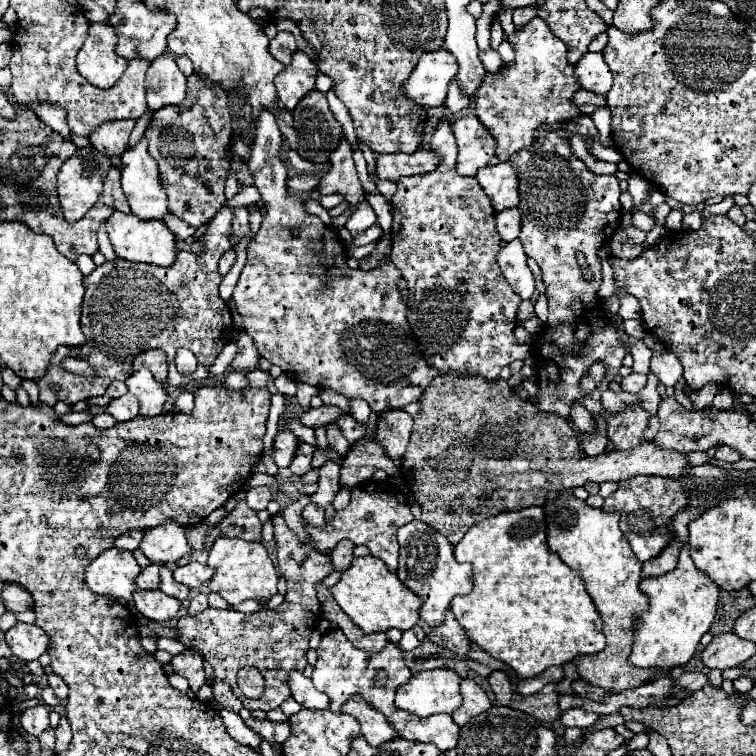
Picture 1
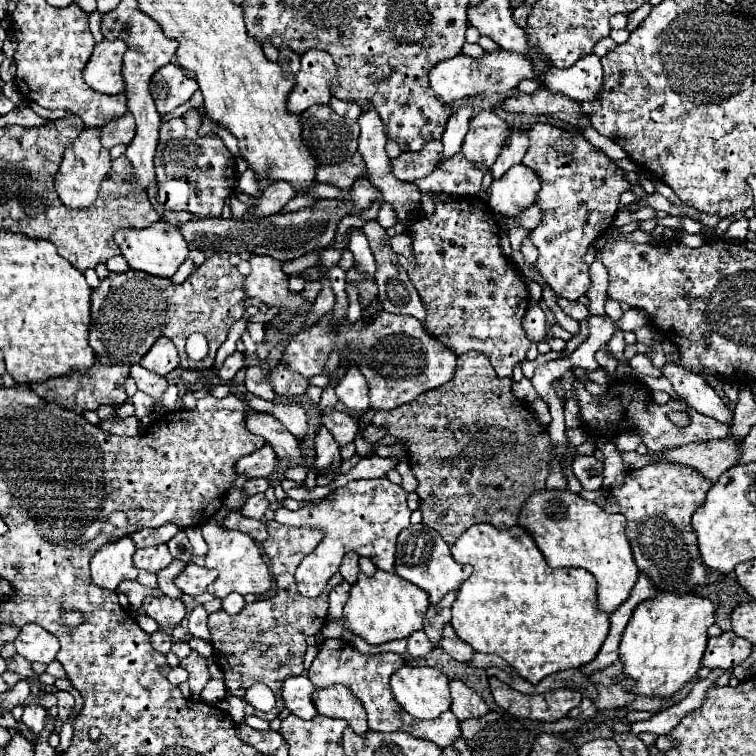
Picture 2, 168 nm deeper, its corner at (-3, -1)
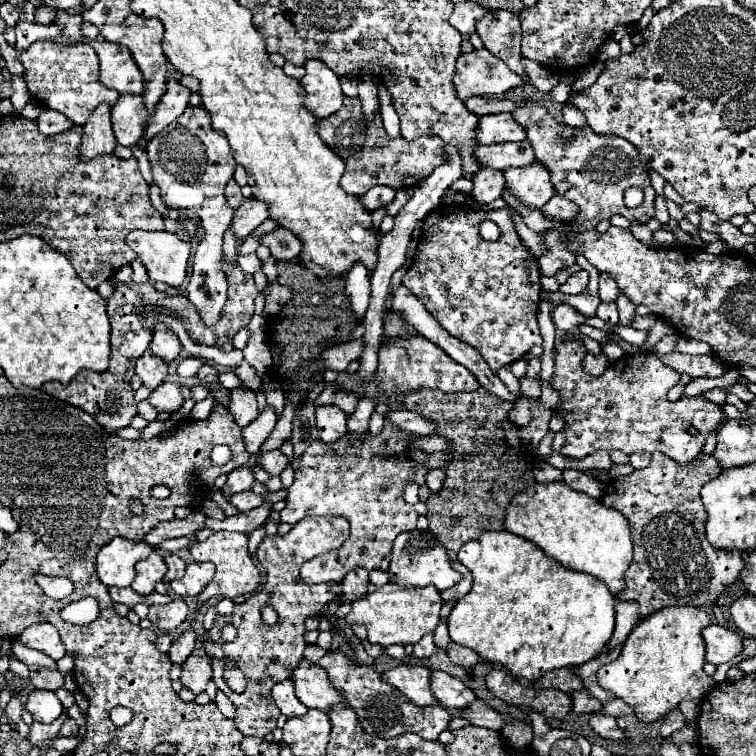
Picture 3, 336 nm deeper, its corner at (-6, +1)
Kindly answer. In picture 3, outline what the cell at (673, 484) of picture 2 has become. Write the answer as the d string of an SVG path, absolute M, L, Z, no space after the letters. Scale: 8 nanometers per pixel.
M652 453L652 461L646 469L632 471L626 477L610 479L606 483L602 503L610 509L620 511L628 519L630 537L634 545L634 561L630 563L624 575L626 589L620 591L616 599L636 601L640 605L638 621L670 605L694 605L694 607L712 605L726 591L726 587L730 587L740 577L744 565L740 551L722 551L718 547L710 547L706 539L706 509L702 507L700 489L706 481L714 479L720 473L722 467L718 467L714 455L698 455L694 461L678 465L662 453Z

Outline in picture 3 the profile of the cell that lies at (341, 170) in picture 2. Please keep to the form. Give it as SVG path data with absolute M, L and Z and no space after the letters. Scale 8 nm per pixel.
M374 115L374 121L370 121L368 131L366 131L366 143L362 151L346 159L346 173L340 185L348 195L358 195L358 197L376 185L388 185L392 189L416 185L426 175L430 175L430 171L434 171L438 163L442 163L442 147L444 143L436 135L418 137L414 141L406 141L402 137L390 139L382 127L380 115Z

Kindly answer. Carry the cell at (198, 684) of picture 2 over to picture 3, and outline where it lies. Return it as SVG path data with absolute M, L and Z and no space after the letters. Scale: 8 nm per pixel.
M196 647L192 655L182 663L182 675L180 681L184 687L188 687L194 695L202 693L212 679L212 667L206 651L202 647Z

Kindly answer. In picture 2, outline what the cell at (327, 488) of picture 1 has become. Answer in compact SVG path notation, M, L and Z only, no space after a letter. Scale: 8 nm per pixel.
M321 427L317 437L315 437L315 451L317 451L315 469L321 475L327 475L333 465L339 465L343 461L339 455L339 445L333 441L331 433L325 427Z

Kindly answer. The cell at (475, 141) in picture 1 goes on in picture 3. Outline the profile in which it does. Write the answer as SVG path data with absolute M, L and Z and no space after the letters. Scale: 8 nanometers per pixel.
M496 113L496 115L480 117L476 135L478 135L480 145L494 145L494 143L526 139L526 131L512 117L512 113Z

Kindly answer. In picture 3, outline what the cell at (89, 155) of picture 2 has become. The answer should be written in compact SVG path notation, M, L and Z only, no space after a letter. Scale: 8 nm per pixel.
M100 103L84 125L80 153L82 159L86 161L100 153L112 153L114 147L116 147L116 137L110 123L110 105Z

